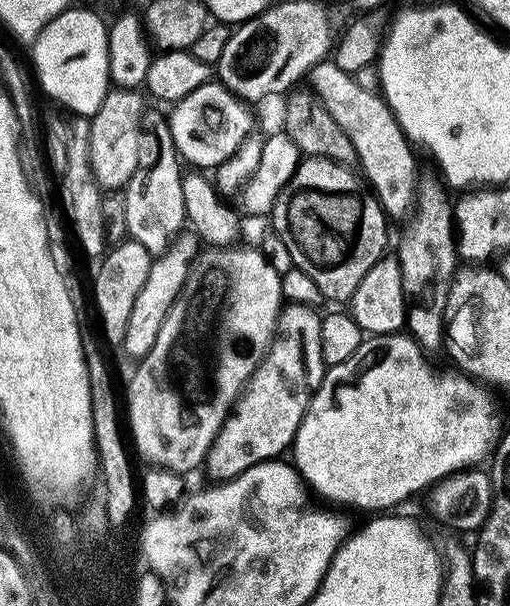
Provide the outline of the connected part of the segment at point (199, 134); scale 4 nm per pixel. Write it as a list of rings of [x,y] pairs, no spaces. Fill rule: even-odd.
[[[211,80],[196,89],[196,92],[173,107],[174,115],[171,113],[168,118],[179,155],[194,165],[191,167],[206,172],[232,160],[246,139],[255,133],[254,118],[248,112],[247,103],[230,91],[226,84],[217,86],[216,82]]]

